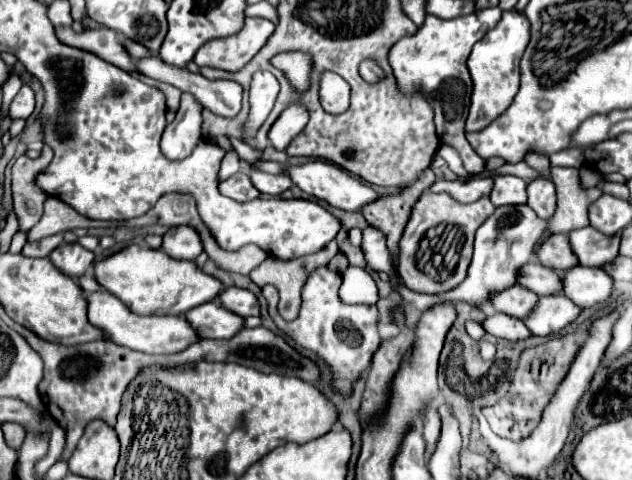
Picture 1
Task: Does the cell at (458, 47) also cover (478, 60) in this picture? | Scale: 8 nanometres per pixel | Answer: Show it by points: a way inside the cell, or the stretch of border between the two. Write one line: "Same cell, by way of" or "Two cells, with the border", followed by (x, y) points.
Two cells, with the border (465, 133), (465, 123), (469, 114), (469, 99), (472, 95), (472, 79), (469, 77), (466, 66), (467, 59), (472, 46), (498, 24), (503, 11)

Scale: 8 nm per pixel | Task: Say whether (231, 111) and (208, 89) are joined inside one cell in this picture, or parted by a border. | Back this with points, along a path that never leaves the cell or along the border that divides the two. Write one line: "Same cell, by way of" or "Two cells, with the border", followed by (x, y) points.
Same cell, by way of (221, 108)

